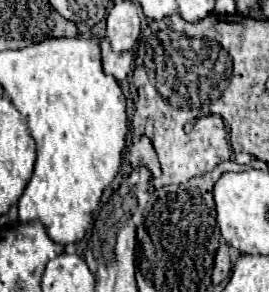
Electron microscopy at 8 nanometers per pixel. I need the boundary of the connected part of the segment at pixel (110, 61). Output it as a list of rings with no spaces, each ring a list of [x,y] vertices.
[[[104,37],[100,41],[100,47],[102,47],[102,67],[108,75],[116,77],[118,81],[124,81],[126,75],[130,73],[132,65],[134,65],[134,57],[130,51],[124,51],[124,53],[114,53],[110,49],[110,41]]]

